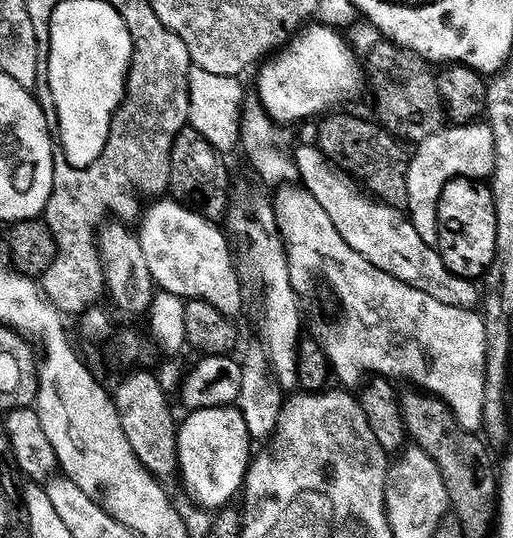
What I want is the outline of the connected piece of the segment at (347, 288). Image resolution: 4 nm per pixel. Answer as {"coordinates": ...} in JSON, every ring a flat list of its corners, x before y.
{"coordinates":[[339,238,339,241,335,241,335,245,327,245,327,253,323,253,323,269,319,270,319,276,332,285,333,291,336,297,339,299,341,307,341,315,337,321,331,321,327,317,315,317,309,323,308,338,318,343,321,347,323,354,327,357,328,364,333,370,333,375,339,379,338,384,345,388,348,385,357,385,359,379,359,371,361,371,361,365,363,367,369,367,375,373,388,377,392,380,398,381,398,379,407,379,418,390,426,391,430,395,438,397,440,401,445,402,450,407,451,413,458,421,458,425,467,432,478,432,483,426,484,419,484,399,485,399,485,383,487,382,487,325,484,318,478,312,469,309,449,307,448,304,441,303,440,300,435,300,433,296,425,294,423,291,419,291,416,288,409,287,407,283,403,283,395,276,389,275,388,272,381,271,373,263,369,263,363,256,358,255,357,251,353,251,349,247,348,243,343,238]]}

